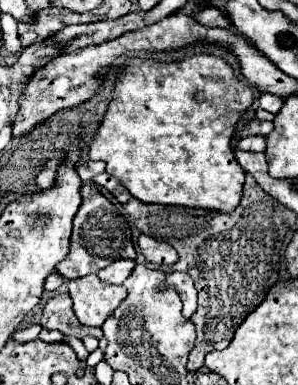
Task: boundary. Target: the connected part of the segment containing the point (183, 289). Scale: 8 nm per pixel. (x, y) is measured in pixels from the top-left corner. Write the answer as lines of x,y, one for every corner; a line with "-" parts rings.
169,273
167,275
167,285
173,285
183,301
183,317
191,317
197,311
197,289
193,285
193,279
187,273

